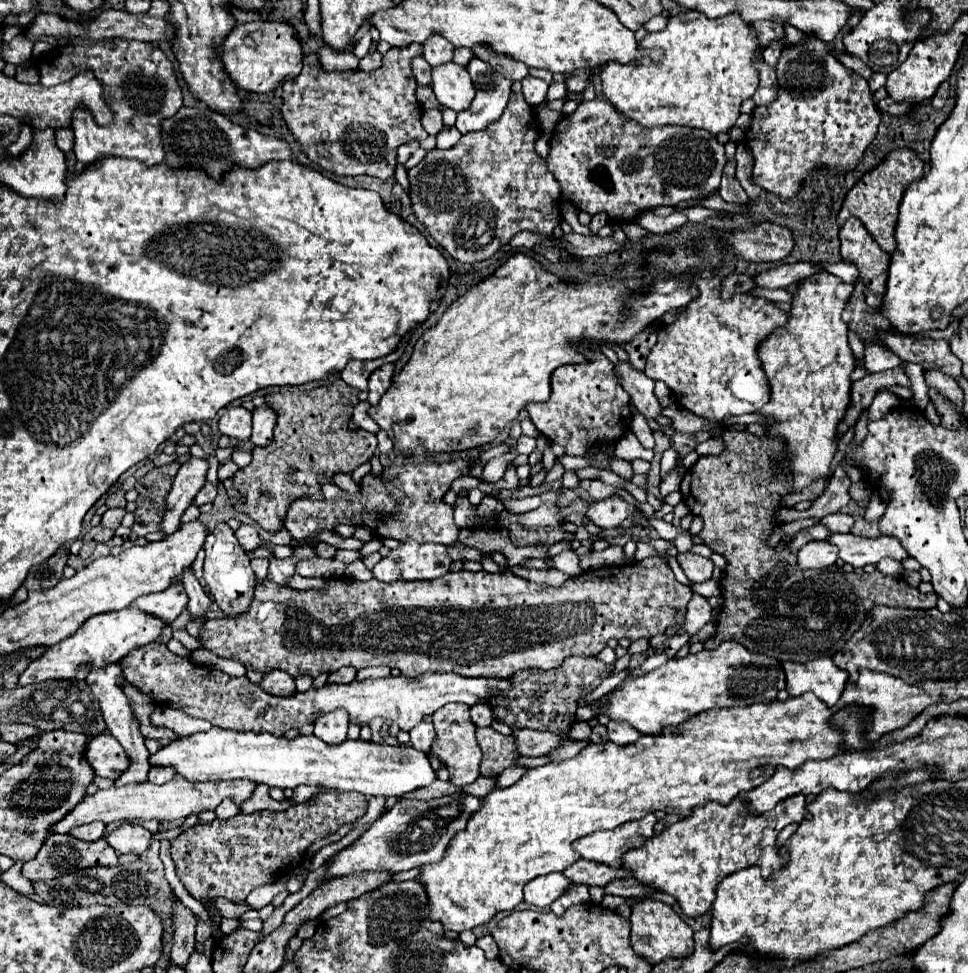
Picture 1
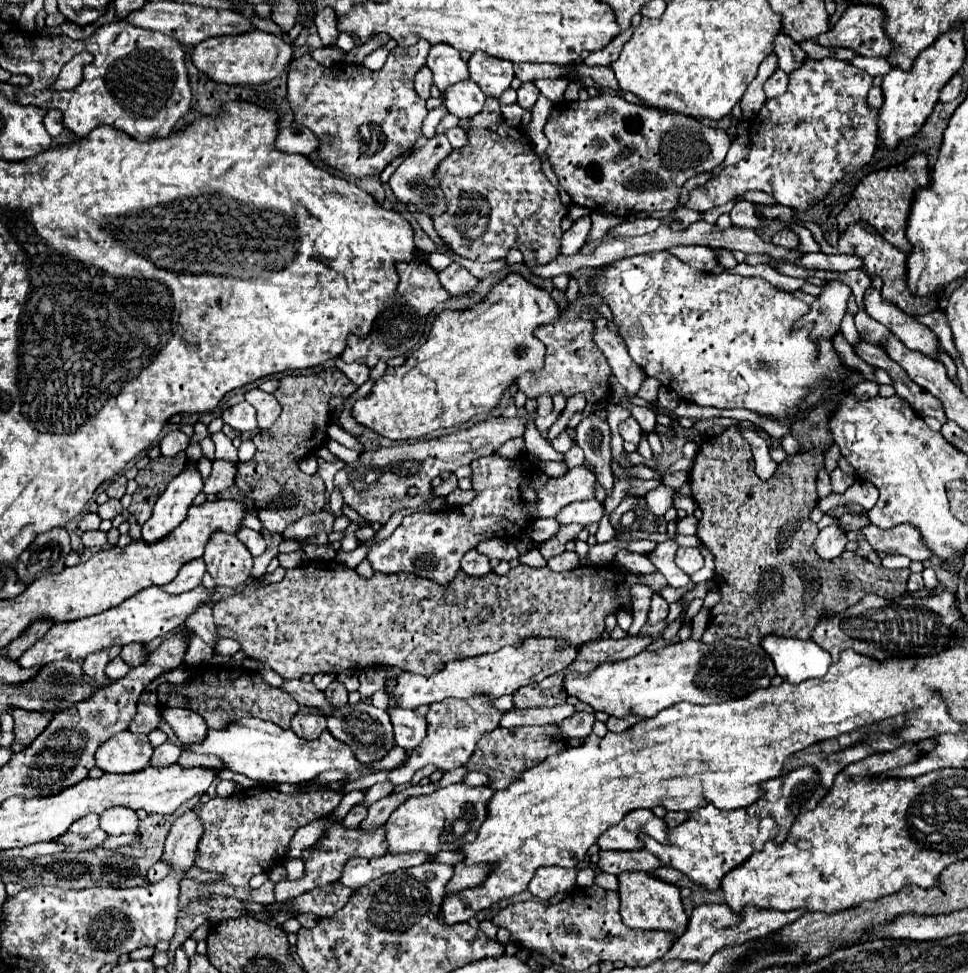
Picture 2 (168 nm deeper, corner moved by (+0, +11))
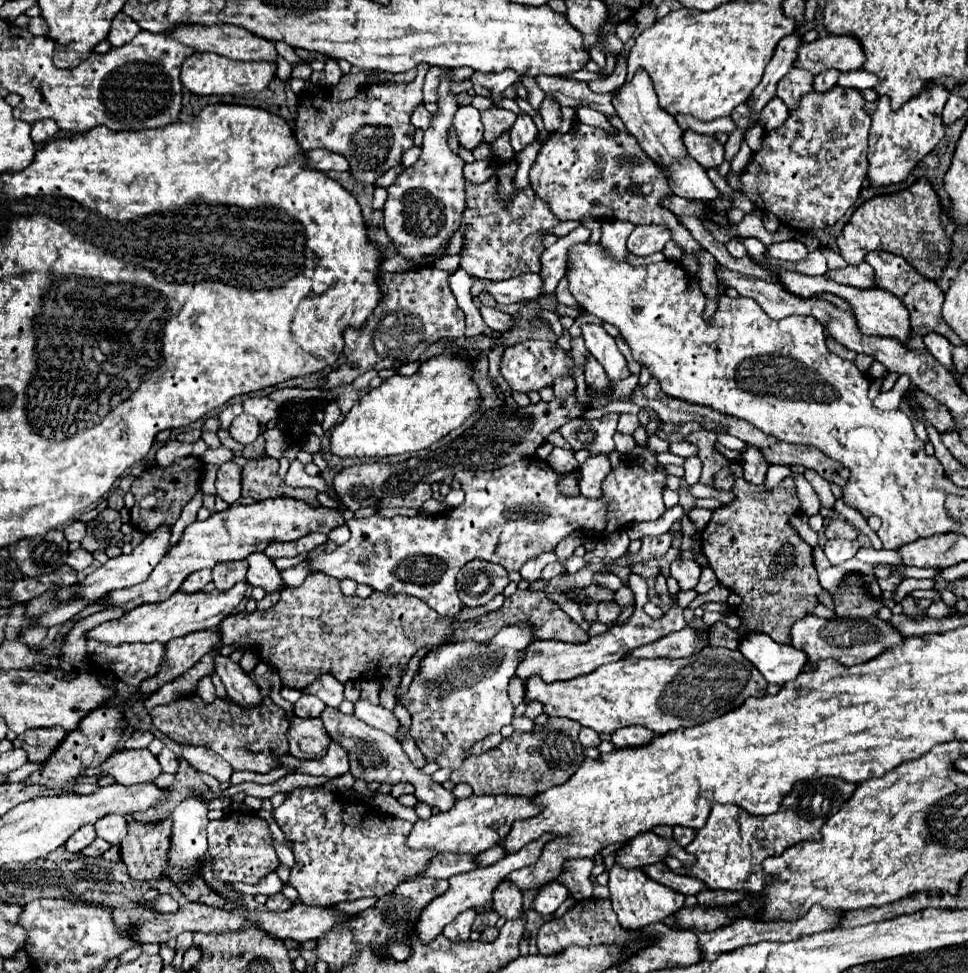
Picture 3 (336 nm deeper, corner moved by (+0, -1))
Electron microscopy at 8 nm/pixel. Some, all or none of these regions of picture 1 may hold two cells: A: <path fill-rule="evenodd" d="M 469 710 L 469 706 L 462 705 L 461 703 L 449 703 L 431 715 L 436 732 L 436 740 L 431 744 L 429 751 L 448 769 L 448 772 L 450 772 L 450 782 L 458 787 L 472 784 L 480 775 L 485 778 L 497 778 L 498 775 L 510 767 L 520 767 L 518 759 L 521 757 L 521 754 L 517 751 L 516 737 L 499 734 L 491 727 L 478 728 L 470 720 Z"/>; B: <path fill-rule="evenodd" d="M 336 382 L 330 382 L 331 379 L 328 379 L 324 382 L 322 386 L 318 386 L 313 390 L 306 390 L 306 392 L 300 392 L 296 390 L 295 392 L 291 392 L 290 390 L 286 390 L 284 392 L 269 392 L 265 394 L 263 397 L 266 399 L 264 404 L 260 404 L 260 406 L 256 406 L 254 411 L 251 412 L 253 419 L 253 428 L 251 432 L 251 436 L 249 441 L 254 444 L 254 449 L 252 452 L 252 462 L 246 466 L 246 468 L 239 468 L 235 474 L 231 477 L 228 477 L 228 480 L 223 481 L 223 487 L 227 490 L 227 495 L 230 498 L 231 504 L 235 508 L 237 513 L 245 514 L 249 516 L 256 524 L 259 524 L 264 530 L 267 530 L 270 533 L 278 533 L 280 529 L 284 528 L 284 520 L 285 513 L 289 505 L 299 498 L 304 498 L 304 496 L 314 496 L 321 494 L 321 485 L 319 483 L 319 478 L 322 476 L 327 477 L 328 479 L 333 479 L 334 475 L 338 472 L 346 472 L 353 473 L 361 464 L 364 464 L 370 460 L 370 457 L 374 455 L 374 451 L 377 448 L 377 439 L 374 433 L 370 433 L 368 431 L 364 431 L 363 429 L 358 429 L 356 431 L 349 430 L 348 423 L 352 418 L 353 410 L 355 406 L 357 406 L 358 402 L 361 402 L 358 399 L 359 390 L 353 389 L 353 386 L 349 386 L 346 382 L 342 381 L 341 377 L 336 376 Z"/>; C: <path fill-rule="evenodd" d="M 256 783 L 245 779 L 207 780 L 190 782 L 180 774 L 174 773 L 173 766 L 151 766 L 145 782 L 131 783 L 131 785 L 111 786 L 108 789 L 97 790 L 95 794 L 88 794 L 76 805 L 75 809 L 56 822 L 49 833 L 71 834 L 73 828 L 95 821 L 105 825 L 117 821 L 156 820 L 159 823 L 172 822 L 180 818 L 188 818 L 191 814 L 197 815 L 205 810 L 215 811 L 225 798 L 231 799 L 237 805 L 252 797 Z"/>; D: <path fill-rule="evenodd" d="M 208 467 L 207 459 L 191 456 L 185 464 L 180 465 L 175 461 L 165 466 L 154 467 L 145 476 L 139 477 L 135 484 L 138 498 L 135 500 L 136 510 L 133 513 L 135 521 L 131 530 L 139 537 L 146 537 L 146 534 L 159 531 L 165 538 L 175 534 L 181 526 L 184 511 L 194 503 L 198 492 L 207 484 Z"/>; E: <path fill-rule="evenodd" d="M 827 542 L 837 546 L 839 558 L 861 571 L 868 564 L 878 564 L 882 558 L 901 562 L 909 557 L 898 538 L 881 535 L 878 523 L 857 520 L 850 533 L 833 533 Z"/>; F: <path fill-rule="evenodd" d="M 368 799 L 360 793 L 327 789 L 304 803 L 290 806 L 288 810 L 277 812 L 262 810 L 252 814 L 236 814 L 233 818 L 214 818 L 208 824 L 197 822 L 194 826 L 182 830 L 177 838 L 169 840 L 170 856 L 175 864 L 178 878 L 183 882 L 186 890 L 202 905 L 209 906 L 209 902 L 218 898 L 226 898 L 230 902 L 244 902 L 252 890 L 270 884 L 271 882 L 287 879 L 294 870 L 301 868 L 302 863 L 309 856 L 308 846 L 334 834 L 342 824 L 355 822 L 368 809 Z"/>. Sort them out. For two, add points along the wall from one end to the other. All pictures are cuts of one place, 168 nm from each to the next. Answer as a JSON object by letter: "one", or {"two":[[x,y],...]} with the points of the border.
{"A":{"two":[[477,727],[475,736],[481,750],[478,769],[480,774]]},"B":{"two":[[265,403],[275,412],[276,422],[271,440],[266,445],[254,447]]},"C":{"two":[[174,773],[166,783],[157,784],[149,780],[147,781]]},"D":{"two":[[180,465],[172,479],[171,487],[165,495],[159,530]]},"E":{"two":[[850,533],[867,537],[880,535]]},"F":"one"}

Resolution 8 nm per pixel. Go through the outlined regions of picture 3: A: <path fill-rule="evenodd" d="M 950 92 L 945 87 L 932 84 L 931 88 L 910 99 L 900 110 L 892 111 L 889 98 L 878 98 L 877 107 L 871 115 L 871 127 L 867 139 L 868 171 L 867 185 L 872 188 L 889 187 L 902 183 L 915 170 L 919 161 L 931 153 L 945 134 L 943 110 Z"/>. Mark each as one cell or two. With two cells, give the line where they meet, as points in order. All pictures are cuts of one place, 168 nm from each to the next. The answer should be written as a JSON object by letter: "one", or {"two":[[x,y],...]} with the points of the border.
{"A":"one"}

